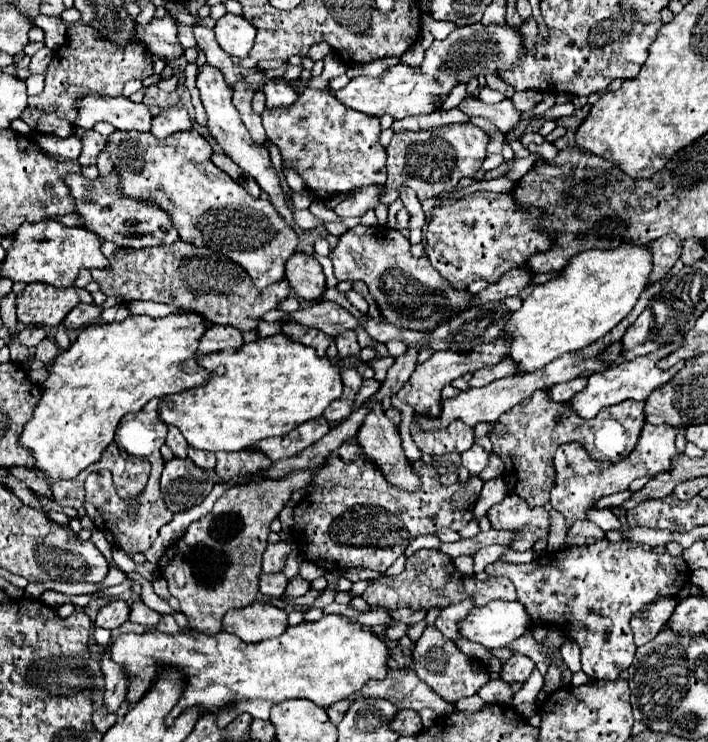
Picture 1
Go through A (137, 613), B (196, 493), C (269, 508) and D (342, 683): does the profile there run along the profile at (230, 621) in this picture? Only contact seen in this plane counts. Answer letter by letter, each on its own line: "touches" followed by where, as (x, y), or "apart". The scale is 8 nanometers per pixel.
A: apart
B: apart
C: touches (234, 609)
D: touches (253, 642)

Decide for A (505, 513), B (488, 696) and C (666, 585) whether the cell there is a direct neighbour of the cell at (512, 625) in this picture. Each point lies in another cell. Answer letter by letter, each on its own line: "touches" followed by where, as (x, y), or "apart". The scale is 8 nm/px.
A: apart
B: apart
C: touches (526, 610)

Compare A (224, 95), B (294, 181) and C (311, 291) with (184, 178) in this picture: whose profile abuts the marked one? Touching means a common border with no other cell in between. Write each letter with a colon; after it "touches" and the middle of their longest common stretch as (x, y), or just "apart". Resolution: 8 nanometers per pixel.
A: touches (281, 216)
B: apart
C: touches (286, 261)

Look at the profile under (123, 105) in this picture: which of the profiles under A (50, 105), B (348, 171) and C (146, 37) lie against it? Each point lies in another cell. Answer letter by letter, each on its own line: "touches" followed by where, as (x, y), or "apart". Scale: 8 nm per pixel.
A: touches (88, 95)
B: apart
C: apart

